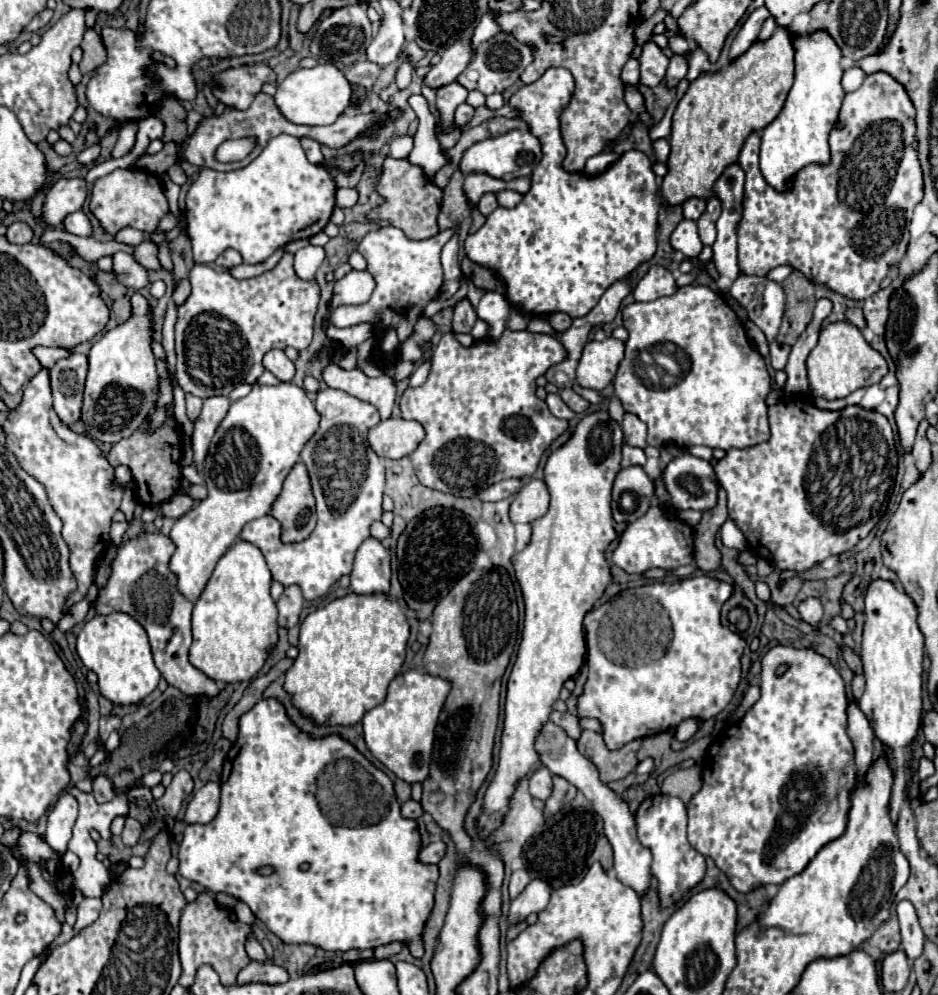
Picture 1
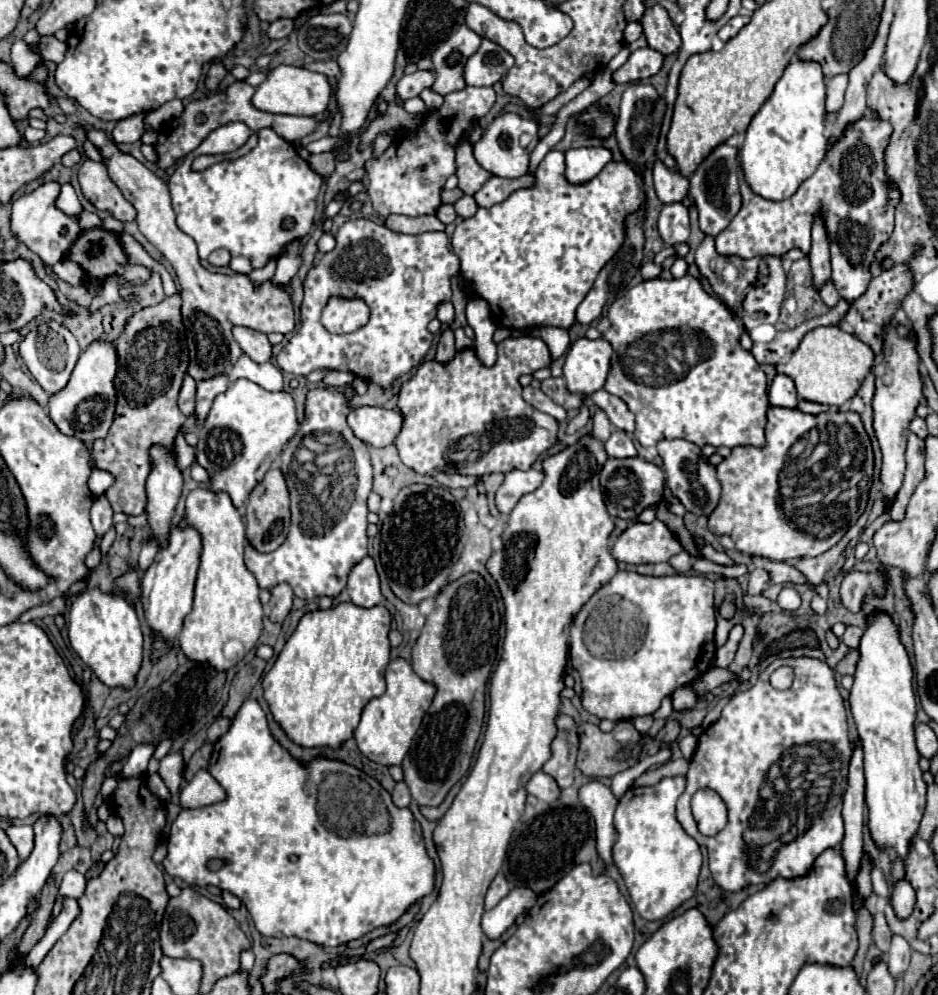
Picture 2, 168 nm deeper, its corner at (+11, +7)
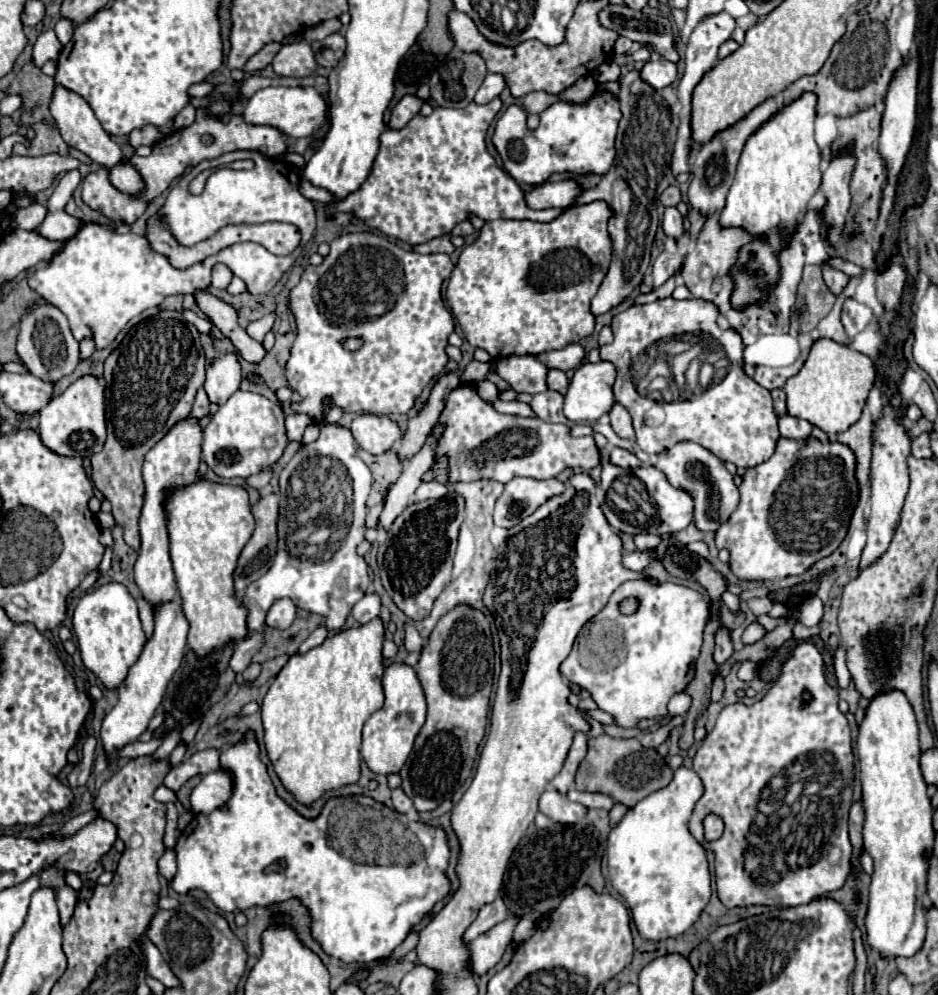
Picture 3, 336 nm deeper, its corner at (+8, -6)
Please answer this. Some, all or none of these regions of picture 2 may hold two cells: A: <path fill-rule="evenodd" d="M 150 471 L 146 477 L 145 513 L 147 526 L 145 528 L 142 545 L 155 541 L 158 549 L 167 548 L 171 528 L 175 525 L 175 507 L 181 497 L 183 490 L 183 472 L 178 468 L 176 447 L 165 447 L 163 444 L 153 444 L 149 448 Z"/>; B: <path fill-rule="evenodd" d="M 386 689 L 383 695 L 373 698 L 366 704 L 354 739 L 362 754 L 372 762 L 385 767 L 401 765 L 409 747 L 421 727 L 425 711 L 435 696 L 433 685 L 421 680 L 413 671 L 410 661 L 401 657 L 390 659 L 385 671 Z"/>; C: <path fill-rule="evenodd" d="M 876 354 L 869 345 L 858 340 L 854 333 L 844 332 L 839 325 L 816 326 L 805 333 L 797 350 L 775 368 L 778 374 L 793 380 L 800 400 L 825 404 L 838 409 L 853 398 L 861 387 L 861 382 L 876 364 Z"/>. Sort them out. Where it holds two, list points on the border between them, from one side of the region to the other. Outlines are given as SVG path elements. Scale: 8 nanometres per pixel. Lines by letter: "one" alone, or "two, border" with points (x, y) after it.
A: one
B: one
C: one

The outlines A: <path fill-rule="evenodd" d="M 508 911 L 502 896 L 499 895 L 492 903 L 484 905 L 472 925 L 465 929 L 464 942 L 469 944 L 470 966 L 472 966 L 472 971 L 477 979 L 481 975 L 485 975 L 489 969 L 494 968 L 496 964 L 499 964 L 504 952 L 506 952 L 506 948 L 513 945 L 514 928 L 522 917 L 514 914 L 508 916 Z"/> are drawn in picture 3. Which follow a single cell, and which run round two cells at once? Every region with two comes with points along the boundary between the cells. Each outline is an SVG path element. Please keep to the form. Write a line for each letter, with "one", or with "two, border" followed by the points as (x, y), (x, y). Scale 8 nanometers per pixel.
A: two, border (509, 916), (494, 924), (486, 932), (482, 932), (469, 944)

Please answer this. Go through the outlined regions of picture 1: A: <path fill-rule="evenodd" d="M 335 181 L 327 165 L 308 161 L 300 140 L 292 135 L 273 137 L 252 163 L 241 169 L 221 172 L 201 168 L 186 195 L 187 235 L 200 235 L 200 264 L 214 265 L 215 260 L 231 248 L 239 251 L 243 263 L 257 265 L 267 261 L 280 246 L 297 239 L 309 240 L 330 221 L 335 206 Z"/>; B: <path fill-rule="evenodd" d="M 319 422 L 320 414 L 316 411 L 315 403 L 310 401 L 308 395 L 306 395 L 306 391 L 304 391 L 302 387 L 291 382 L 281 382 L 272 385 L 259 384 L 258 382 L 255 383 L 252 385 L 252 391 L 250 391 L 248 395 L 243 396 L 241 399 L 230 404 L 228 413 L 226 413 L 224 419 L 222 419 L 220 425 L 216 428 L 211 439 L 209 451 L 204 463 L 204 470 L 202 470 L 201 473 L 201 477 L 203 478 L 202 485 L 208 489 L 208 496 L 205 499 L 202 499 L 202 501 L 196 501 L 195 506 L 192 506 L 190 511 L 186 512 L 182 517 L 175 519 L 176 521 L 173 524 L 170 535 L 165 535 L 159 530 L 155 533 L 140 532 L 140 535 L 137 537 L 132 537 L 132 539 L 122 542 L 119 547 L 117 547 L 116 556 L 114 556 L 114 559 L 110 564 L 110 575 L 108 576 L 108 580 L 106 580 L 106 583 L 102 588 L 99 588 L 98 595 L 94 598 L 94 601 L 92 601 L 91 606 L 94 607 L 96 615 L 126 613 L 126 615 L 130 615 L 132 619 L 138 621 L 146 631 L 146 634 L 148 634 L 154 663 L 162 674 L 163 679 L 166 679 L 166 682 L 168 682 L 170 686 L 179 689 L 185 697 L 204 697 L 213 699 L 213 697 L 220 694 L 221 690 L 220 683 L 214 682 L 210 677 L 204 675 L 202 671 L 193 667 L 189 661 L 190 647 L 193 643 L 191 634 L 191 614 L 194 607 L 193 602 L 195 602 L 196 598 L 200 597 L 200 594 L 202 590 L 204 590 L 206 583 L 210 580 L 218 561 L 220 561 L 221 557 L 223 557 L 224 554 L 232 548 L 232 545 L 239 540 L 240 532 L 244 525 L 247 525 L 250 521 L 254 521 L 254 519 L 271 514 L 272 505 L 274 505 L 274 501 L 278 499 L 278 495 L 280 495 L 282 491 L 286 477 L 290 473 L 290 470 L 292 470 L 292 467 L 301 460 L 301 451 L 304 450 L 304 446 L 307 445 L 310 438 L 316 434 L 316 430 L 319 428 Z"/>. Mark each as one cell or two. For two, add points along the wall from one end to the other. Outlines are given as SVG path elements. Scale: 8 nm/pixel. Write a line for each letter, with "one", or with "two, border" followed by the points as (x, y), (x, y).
A: one
B: two, border (169, 535), (175, 547), (171, 555), (169, 567), (177, 577), (179, 590), (192, 602)

